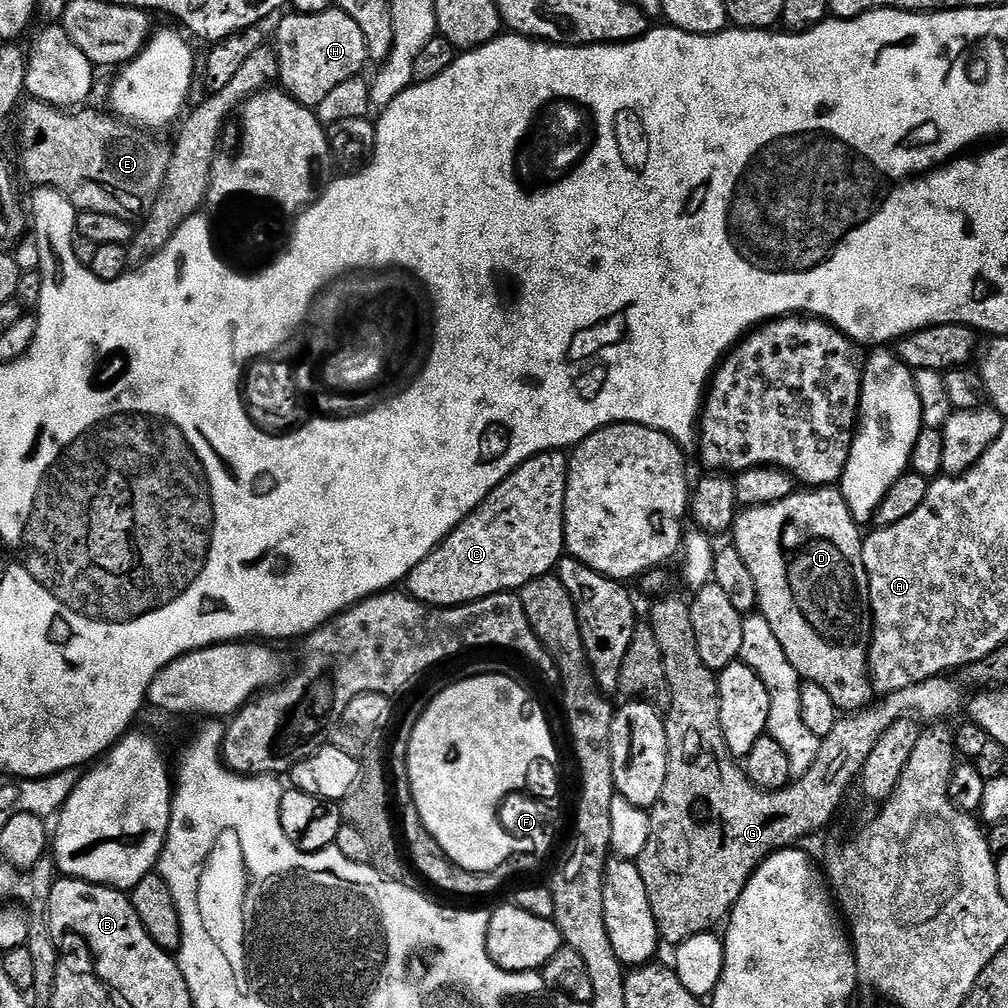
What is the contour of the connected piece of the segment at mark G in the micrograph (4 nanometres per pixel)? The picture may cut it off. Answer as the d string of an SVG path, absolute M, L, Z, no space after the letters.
M664 594L659 597L660 600L652 608L652 620L650 627L654 630L654 638L658 638L658 646L664 655L664 669L666 670L666 678L668 680L667 691L672 692L672 705L669 706L666 723L666 738L668 739L668 769L666 770L666 786L662 786L662 794L660 801L650 809L652 817L652 829L650 830L650 842L646 842L646 850L642 850L642 854L638 857L638 863L642 870L642 882L646 882L646 892L650 898L650 906L653 907L654 918L657 920L657 928L660 931L661 941L665 945L679 946L682 942L686 942L690 938L694 938L703 932L711 932L719 929L721 925L727 921L732 908L738 902L738 898L742 894L742 890L750 882L750 878L756 872L756 869L772 855L777 849L787 848L789 846L799 845L800 840L804 840L807 836L812 836L815 832L820 832L832 819L836 816L836 811L844 804L844 799L848 796L848 791L854 788L854 785L860 779L860 772L866 766L866 758L870 758L870 750L874 750L874 746L878 746L878 738L882 738L882 734L886 734L886 730L890 730L890 726L894 726L894 722L899 720L917 720L924 726L936 726L941 722L948 722L951 716L956 716L959 712L963 713L966 708L966 695L964 696L964 684L952 674L935 676L926 682L918 682L914 686L906 686L906 690L898 690L897 692L889 692L883 697L884 700L877 706L869 706L861 709L859 712L844 714L837 719L836 725L821 739L820 749L818 750L818 758L814 758L814 766L810 766L810 770L806 770L806 774L802 774L799 778L793 779L787 788L781 788L780 791L770 793L765 792L763 788L757 786L747 772L738 763L737 757L732 755L726 742L726 734L722 730L722 710L720 709L720 681L717 673L712 672L706 666L706 662L702 662L702 654L698 654L698 642L694 638L694 622L690 618L691 603L687 599L683 600L680 596L668 596Z

